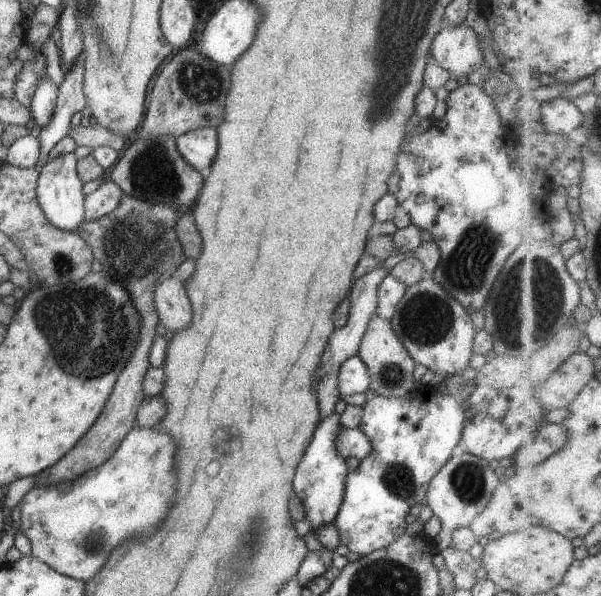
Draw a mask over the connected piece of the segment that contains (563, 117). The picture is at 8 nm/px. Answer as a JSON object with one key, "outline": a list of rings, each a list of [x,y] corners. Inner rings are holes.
{"outline":[[[558,98],[542,105],[542,121],[538,127],[544,132],[569,135],[583,126],[584,115],[569,98]]]}

